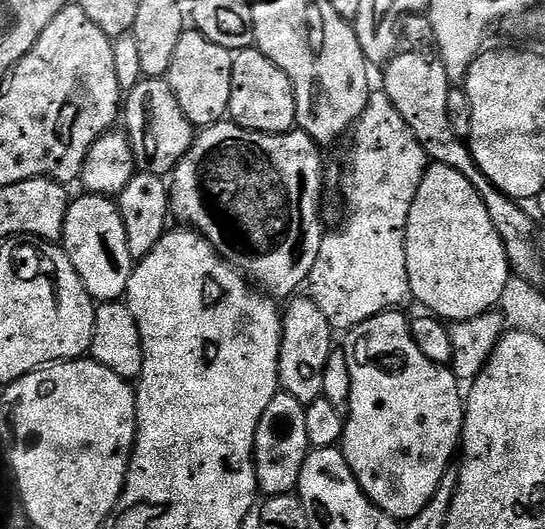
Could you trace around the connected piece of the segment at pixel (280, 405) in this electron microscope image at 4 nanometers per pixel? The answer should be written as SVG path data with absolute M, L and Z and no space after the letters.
M278 393L262 413L256 430L256 485L265 496L291 495L299 488L302 465L308 452L305 404L294 396Z

